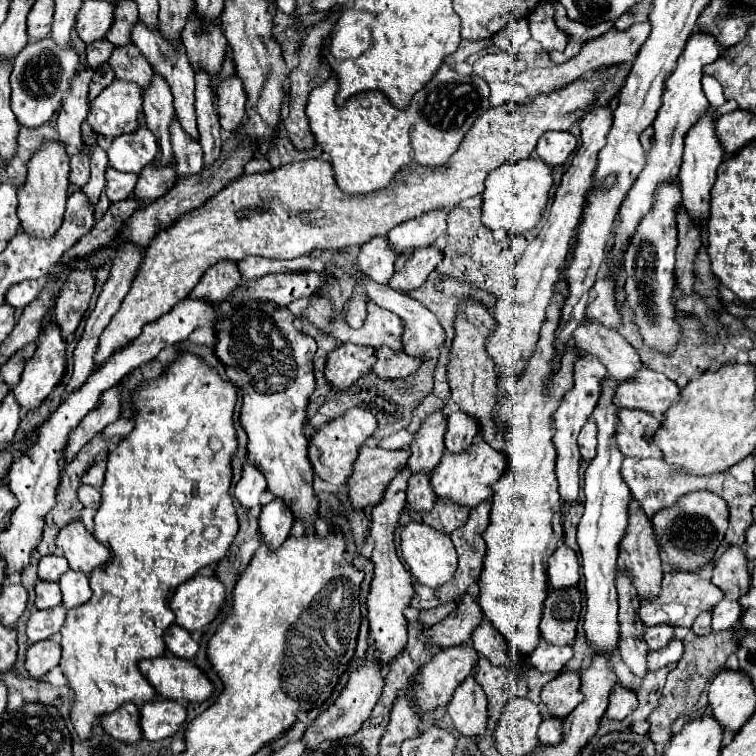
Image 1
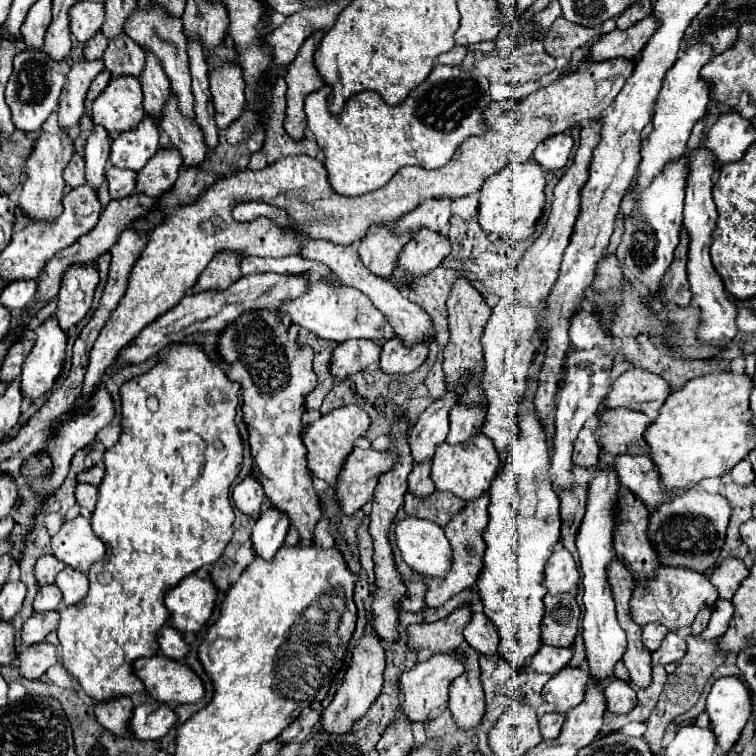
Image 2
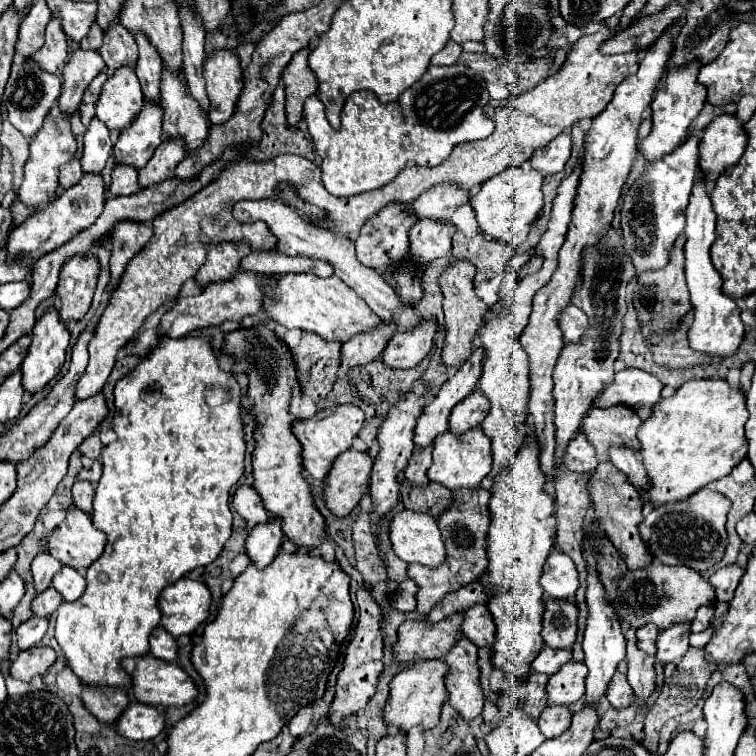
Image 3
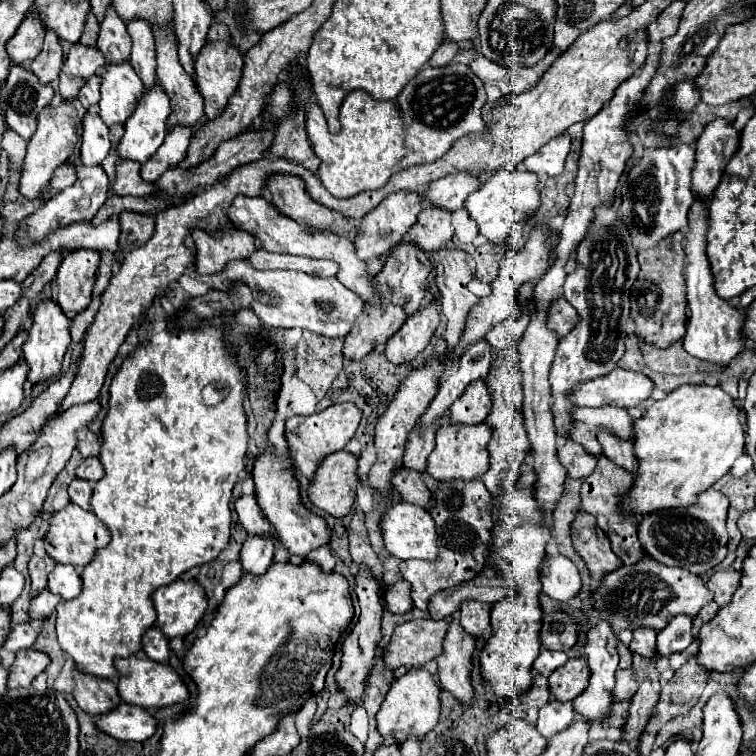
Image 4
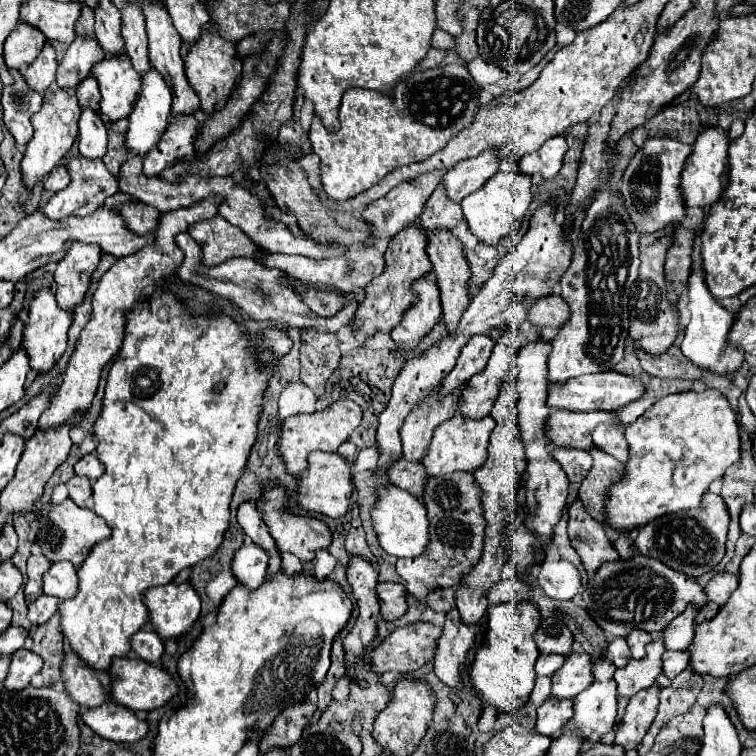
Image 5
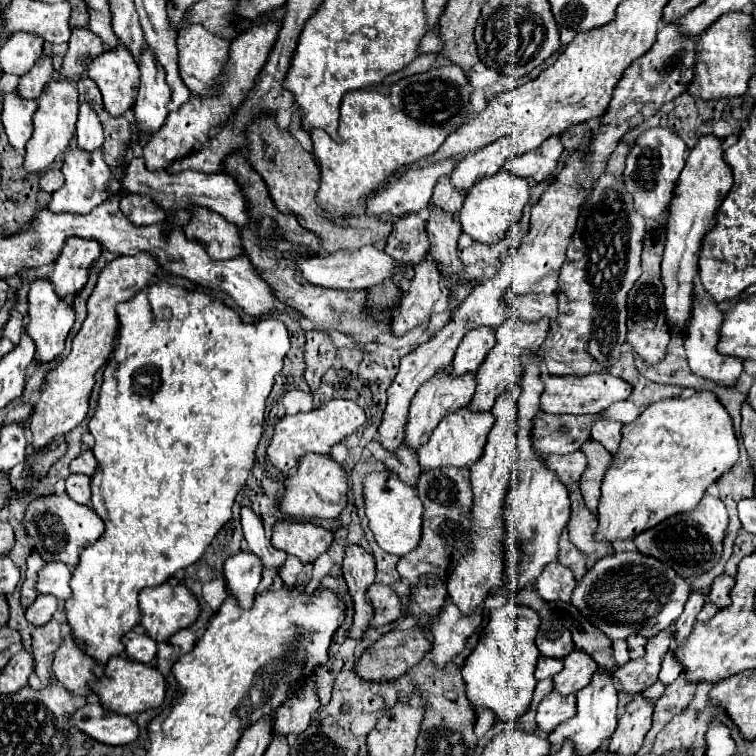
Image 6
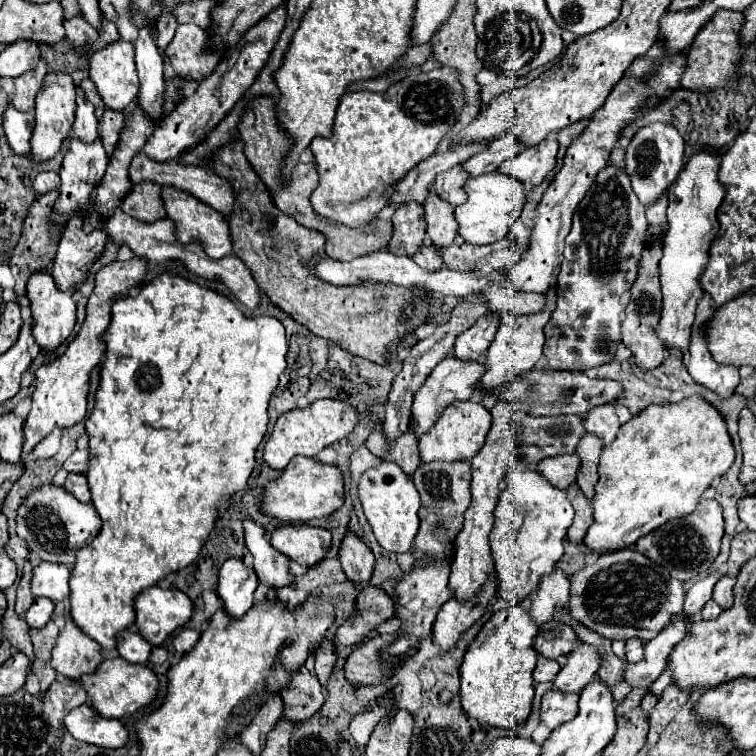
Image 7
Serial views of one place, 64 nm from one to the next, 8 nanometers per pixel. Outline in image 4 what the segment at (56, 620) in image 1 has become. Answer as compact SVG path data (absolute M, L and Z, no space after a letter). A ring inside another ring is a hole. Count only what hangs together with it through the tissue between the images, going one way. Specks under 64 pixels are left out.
M24 622L24 624L18 624L12 628L4 648L6 650L12 650L12 652L18 652L18 650L26 650L30 648L36 638L40 636L42 632L42 624L40 622Z

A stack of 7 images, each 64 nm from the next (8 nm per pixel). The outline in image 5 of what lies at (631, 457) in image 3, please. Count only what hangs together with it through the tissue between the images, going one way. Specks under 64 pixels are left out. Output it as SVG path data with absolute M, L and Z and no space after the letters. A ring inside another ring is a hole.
M600 426L596 428L594 436L594 444L608 452L610 456L614 456L618 462L626 464L628 462L628 442L624 438L624 428L608 428L608 426Z

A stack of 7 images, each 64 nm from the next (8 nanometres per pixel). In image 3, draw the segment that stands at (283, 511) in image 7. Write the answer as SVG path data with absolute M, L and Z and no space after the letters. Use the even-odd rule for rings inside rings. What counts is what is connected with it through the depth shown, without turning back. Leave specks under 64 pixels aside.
M354 448L336 458L328 480L324 482L326 506L332 510L332 514L344 518L358 506L360 498L368 492L374 462L374 456Z

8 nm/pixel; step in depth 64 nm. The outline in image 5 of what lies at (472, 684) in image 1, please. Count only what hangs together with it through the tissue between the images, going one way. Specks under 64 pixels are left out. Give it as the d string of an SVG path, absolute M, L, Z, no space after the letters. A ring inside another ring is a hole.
M456 608L446 614L444 632L438 640L436 656L434 656L434 672L436 676L450 688L462 688L462 666L466 662L468 650L474 646L476 626L466 626L460 620Z

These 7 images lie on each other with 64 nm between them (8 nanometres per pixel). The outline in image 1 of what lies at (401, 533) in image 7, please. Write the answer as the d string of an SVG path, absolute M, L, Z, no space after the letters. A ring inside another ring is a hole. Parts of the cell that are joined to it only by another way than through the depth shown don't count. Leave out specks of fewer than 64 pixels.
M410 522L402 530L400 538L402 538L404 562L408 564L412 576L416 578L418 584L428 586L432 590L438 590L442 584L446 584L448 580L454 578L456 568L458 568L458 560L456 560L456 550L454 550L454 544L452 544L450 536L444 536L442 532L436 532L434 528L428 528L426 524Z

